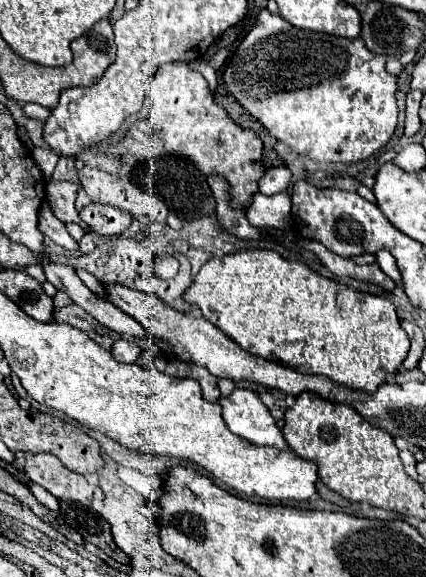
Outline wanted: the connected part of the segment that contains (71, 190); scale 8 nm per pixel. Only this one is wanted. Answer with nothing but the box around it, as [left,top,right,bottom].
[45,180,90,233]

